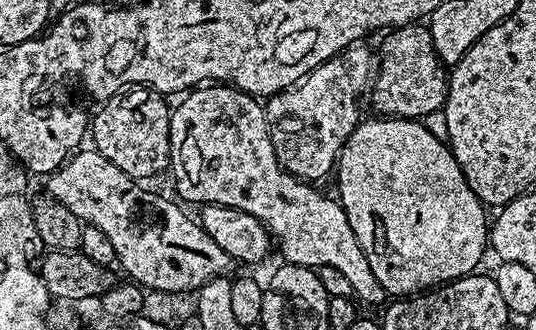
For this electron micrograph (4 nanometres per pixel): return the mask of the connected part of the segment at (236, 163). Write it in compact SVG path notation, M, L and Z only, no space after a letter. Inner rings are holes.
M203 84L188 94L191 95L171 112L169 174L175 177L175 190L180 194L178 197L184 203L228 206L241 212L249 212L249 216L256 218L277 243L277 250L283 253L284 263L312 268L337 268L351 283L356 299L360 298L371 306L382 307L388 301L388 292L381 288L377 276L373 276L373 268L369 268L369 260L365 260L365 252L361 244L357 244L357 236L342 206L334 197L326 198L321 191L315 190L319 188L312 183L293 177L280 166L273 152L273 140L267 127L264 103L244 90L236 90L230 84Z

